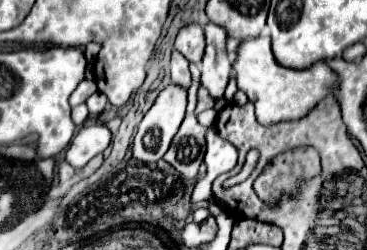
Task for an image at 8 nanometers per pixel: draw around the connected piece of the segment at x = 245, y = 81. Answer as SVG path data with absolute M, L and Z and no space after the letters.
M267 35L243 41L233 69L239 89L247 93L249 101L257 109L257 121L265 127L307 117L325 97L335 95L335 89L339 85L339 77L325 61L317 61L307 69L289 69L279 65L271 49L271 39Z

